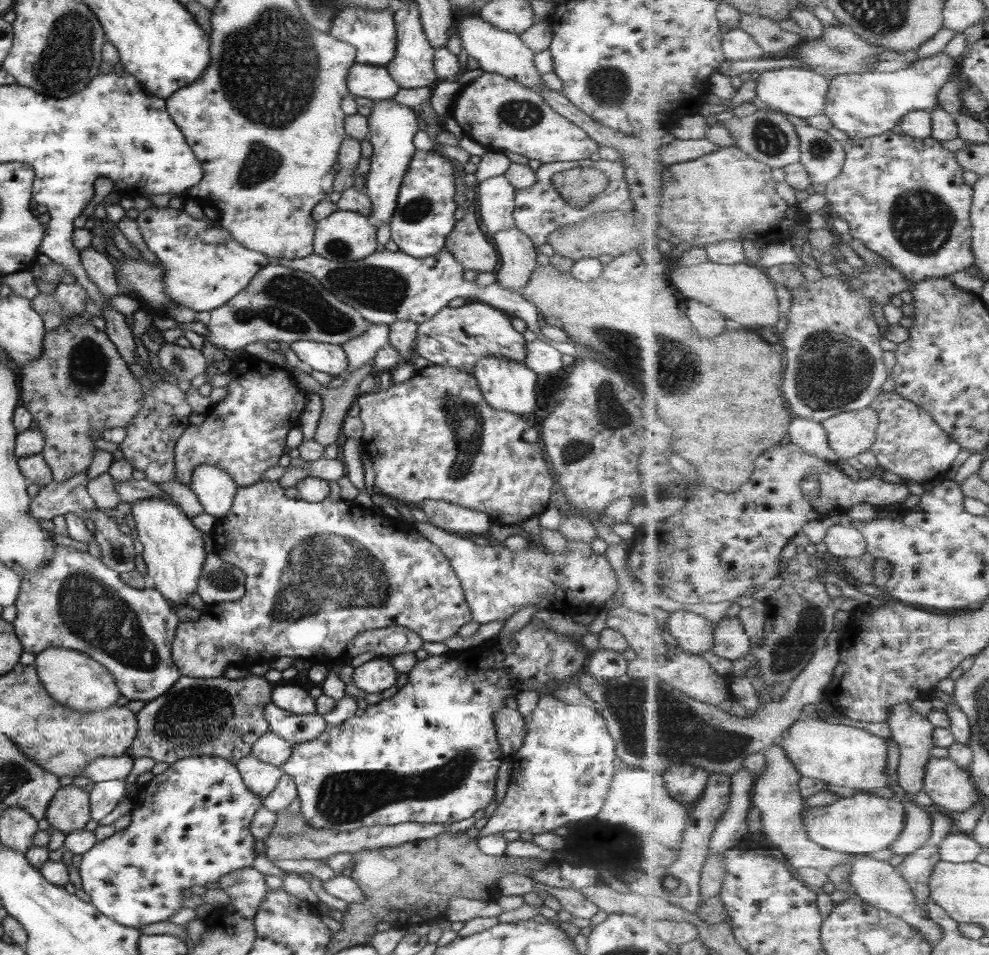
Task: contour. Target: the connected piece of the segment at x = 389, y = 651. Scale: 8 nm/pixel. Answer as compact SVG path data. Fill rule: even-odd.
M388 626L364 630L354 636L347 645L345 658L352 658L362 652L373 652L375 656L390 658L401 653L414 653L424 640L408 628Z

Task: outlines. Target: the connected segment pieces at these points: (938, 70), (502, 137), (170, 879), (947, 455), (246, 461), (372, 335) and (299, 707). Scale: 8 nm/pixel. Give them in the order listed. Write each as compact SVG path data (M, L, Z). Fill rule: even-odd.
M943 51L937 55L927 58L925 61L917 61L905 70L896 72L867 72L856 74L843 74L833 77L832 86L829 87L828 104L824 108L824 114L827 115L833 126L842 130L851 139L868 139L872 136L881 136L895 126L899 125L901 119L911 111L925 110L930 111L937 106L937 94L939 90L950 80L951 74L958 72L960 59L949 58Z
M493 73L481 74L461 88L450 109L450 118L473 142L491 151L521 154L541 163L573 162L598 152L599 145L583 129L555 113L535 90Z
M196 756L176 760L170 764L163 772L153 777L145 784L138 787L131 798L132 807L129 811L129 825L123 829L115 831L111 836L97 841L87 852L79 856L80 865L78 874L81 880L82 892L88 897L88 901L103 916L123 927L139 929L141 926L149 926L155 922L167 921L179 909L181 909L181 899L183 890L190 889L191 886L204 886L209 883L218 882L221 876L229 874L239 868L249 868L253 864L255 851L253 851L254 838L250 833L250 824L253 820L254 812L262 805L262 800L251 792L243 784L241 775L234 764L218 756Z
M894 390L881 393L871 407L880 417L876 443L871 450L879 466L897 474L905 482L912 480L920 484L941 478L951 469L961 446L921 405L905 400L902 394Z
M251 355L239 357L239 361L233 363L229 374L231 378L229 384L225 386L226 396L210 406L203 423L187 426L176 440L174 447L175 480L182 485L189 486L191 474L199 464L219 468L233 480L237 488L256 484L268 468L278 464L279 457L287 451L285 442L288 431L299 423L299 414L305 408L307 391L303 391L296 385L294 375L284 368Z
M369 324L368 329L359 336L351 337L340 344L347 359L347 369L340 372L336 378L343 382L350 372L361 368L375 356L380 348L388 344L387 324Z
M284 682L273 685L270 701L277 708L294 715L315 713L314 699L309 697L308 692Z

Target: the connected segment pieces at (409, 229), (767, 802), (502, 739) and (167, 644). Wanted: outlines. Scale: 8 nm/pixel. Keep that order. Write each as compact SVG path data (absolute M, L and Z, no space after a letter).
M416 150L407 165L396 196L396 210L389 220L390 238L398 250L416 259L441 251L459 216L455 195L452 164L433 150Z
M780 743L774 744L767 750L765 756L767 759L766 769L761 776L757 776L752 801L754 806L761 810L762 832L771 846L779 848L780 852L785 855L785 859L796 869L814 868L827 871L833 866L839 866L853 858L854 856L850 853L830 851L808 837L802 819L806 798L801 796L801 790L799 790L799 780L801 780L802 774L797 770L796 764L789 758Z
M503 707L493 712L495 736L503 757L515 752L524 735L524 722L516 710Z
M55 544L55 547L53 547L53 557L50 558L50 561L47 562L47 564L38 568L38 570L34 570L34 572L25 572L21 574L20 587L14 606L16 615L11 626L14 633L17 635L17 640L19 640L22 652L29 652L36 655L38 652L44 651L45 648L49 647L66 648L82 652L89 656L89 658L92 658L95 662L102 664L106 670L110 672L110 675L117 686L117 691L123 698L127 698L128 700L137 699L145 702L150 701L156 696L163 694L163 692L168 691L169 688L173 686L173 682L177 682L177 678L179 678L180 672L173 664L171 658L171 648L173 637L176 633L176 626L180 622L175 616L174 610L170 608L169 603L153 588L135 589L124 582L121 582L121 579L118 577L118 572L107 568L100 559L91 557L87 552L78 552L71 548Z

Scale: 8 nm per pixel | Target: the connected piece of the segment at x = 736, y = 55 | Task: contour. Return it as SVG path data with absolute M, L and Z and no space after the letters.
M741 27L724 30L722 43L726 60L753 60L763 58L764 50L761 45Z

